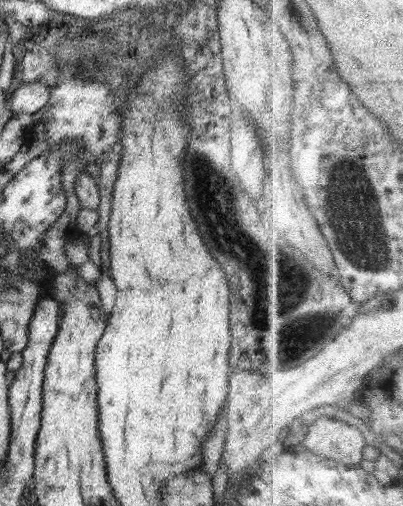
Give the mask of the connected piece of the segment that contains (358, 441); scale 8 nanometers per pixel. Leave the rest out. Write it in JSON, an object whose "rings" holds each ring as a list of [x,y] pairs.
{"rings":[[[322,416],[308,430],[298,434],[314,454],[347,465],[360,465],[365,460],[365,448],[369,445],[361,431],[336,416]]]}

